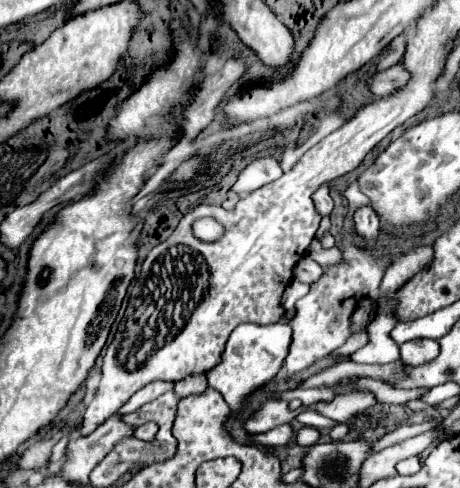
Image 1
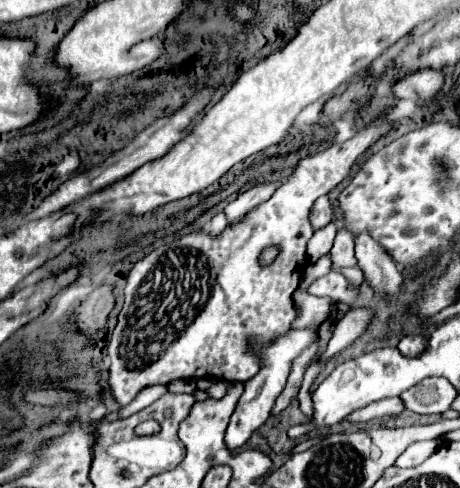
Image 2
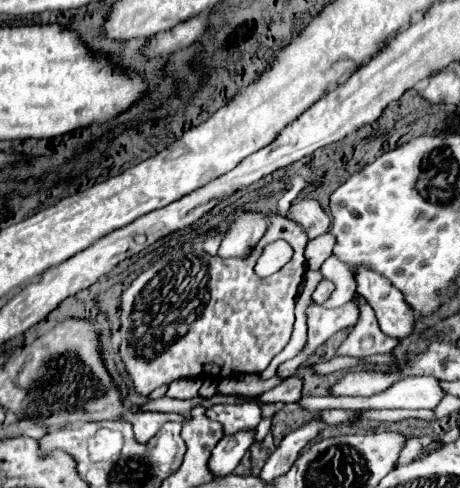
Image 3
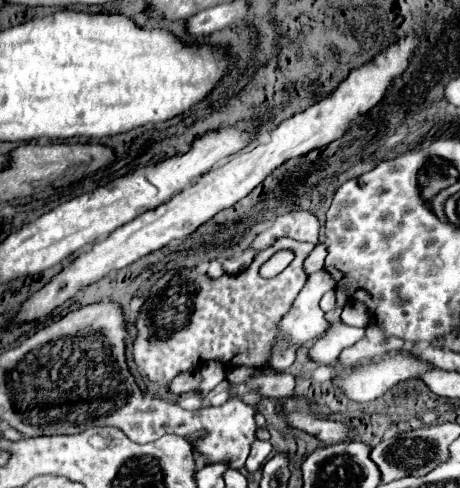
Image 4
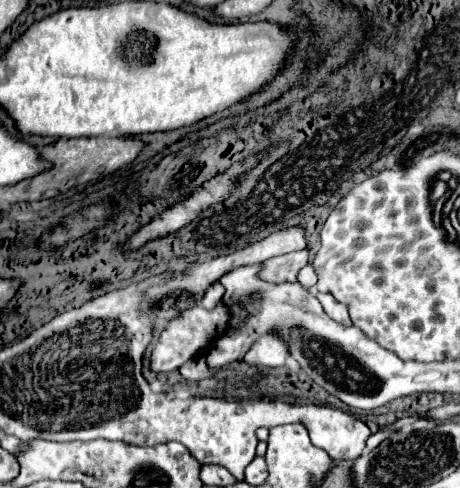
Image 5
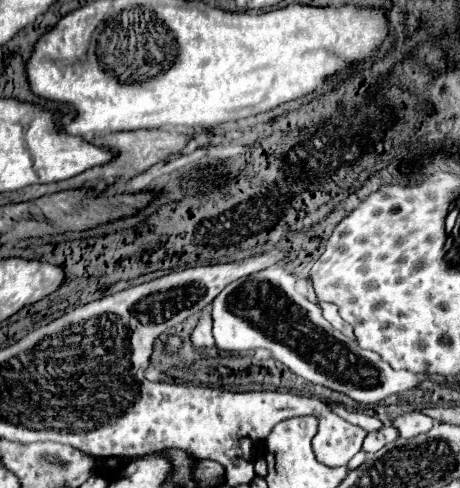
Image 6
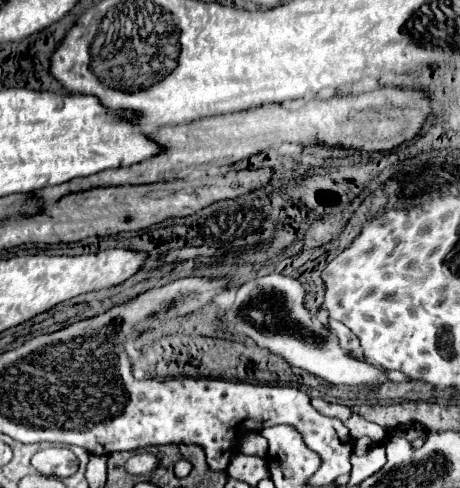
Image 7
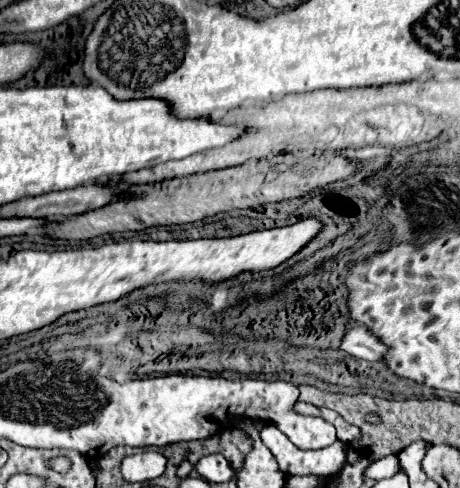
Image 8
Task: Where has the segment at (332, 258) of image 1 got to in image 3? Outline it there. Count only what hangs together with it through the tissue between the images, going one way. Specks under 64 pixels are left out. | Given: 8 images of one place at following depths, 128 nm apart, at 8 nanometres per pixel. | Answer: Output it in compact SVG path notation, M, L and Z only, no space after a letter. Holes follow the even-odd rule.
M358 292L352 298L360 310L360 318L354 326L354 330L348 334L348 338L342 342L338 348L338 356L356 356L356 358L366 358L372 354L388 354L398 346L398 340L392 340L386 336L374 316L374 310L370 308L368 300L360 296Z

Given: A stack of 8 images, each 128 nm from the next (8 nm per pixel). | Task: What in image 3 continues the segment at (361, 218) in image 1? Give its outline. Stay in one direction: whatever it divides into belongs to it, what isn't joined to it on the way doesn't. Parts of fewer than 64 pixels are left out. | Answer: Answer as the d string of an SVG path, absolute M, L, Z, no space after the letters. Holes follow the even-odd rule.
M358 266L354 270L358 292L374 308L380 328L396 340L404 340L416 326L414 312L404 294L392 286L392 282L372 270L370 266Z

